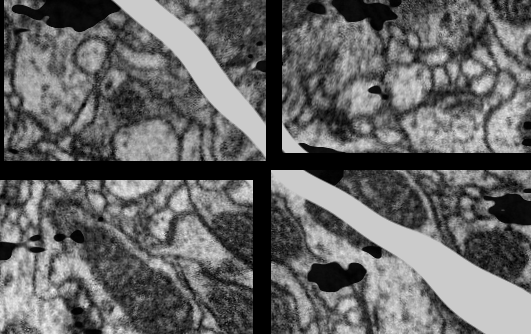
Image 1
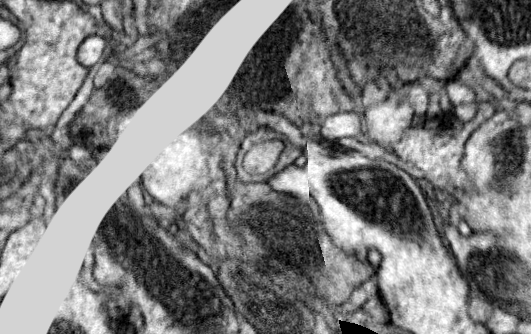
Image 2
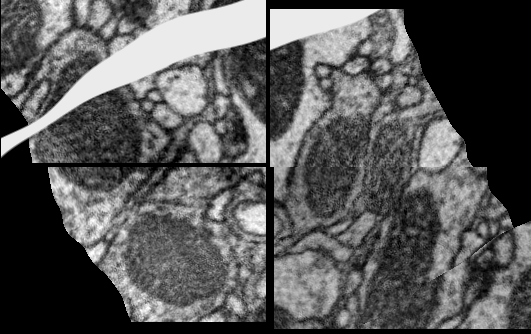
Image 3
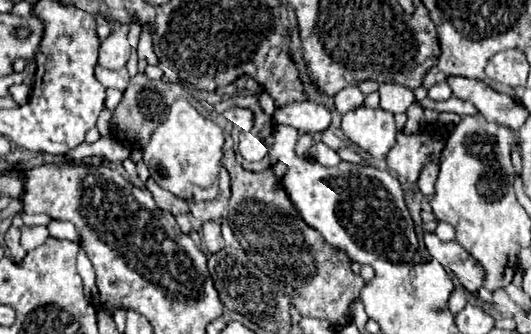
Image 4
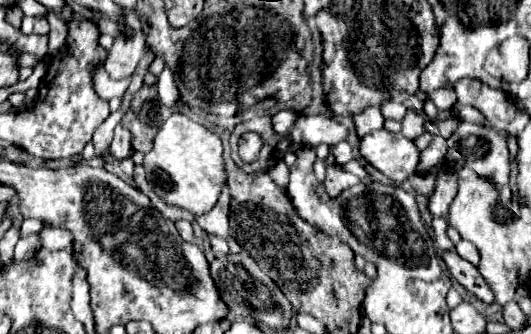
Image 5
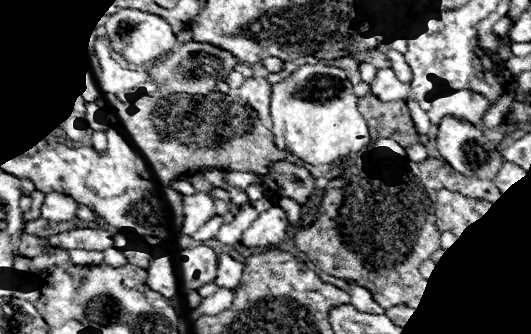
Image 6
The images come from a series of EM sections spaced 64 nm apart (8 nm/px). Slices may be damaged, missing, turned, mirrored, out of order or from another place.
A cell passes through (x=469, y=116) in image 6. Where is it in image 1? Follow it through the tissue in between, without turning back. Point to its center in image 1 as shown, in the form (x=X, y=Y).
(x=116, y=79)

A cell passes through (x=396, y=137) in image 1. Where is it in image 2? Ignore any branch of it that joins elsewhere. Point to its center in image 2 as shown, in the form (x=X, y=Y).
(x=373, y=151)

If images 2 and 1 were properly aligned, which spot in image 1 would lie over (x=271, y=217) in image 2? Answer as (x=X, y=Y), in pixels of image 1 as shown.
(x=236, y=229)

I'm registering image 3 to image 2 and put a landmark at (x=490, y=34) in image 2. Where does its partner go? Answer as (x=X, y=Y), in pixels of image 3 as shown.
(x=36, y=25)

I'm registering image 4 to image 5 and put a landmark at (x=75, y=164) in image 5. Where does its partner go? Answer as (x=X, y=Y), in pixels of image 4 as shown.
(x=76, y=160)

